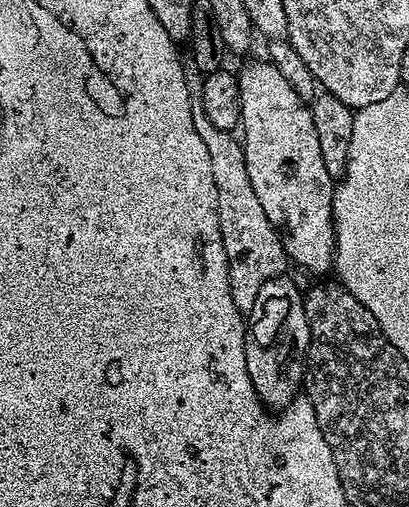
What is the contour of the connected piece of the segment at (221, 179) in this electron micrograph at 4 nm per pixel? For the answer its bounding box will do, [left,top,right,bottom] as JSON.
[189,100,289,312]

